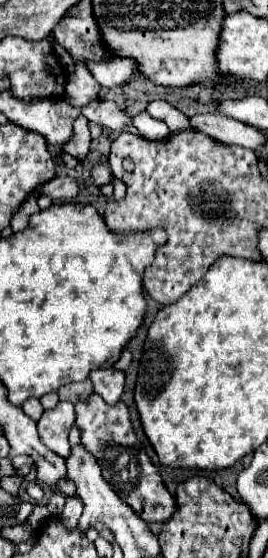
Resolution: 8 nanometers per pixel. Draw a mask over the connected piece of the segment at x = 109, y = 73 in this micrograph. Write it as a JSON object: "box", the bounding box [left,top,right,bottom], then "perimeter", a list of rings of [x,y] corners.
{"box":[86,58,136,88],"perimeter":[[[110,58],[110,60],[100,60],[100,62],[86,62],[86,64],[90,68],[88,72],[104,88],[122,86],[136,76],[136,64],[124,58]]]}

